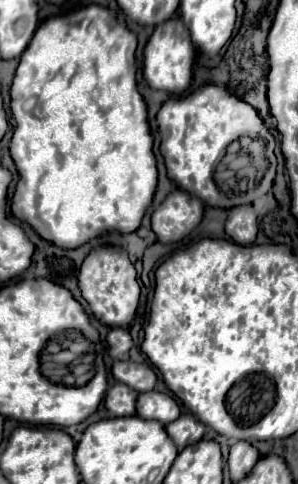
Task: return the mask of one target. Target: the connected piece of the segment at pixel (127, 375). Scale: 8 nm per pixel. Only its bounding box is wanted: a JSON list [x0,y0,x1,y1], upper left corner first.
[113,361,157,393]

